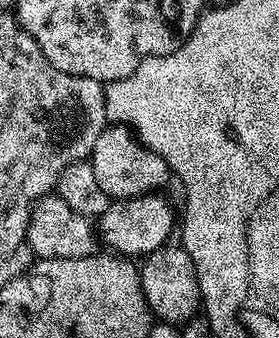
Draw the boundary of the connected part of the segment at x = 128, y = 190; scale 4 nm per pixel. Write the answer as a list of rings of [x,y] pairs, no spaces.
[[[109,125],[94,141],[90,156],[98,185],[106,189],[109,197],[127,197],[130,195],[147,195],[156,193],[167,184],[170,174],[168,162],[158,153],[145,147],[135,131],[124,125]]]

